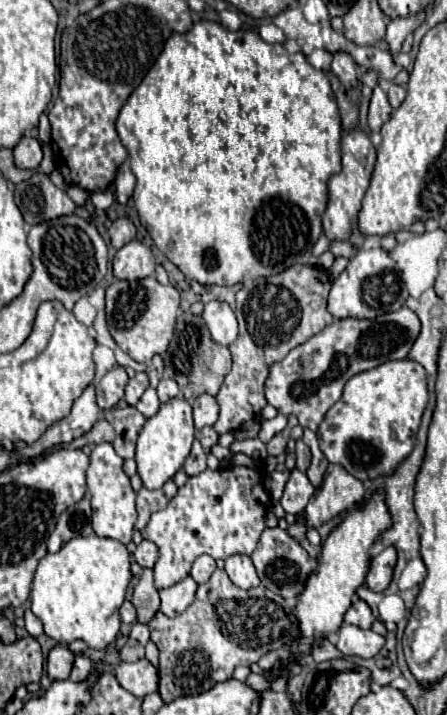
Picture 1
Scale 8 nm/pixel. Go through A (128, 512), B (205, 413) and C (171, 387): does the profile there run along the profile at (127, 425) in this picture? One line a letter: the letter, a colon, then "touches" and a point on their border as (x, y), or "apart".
A: touches (116, 452)
B: apart
C: apart

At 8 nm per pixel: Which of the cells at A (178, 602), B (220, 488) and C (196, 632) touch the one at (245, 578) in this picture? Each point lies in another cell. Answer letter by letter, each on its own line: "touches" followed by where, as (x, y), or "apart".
A: apart
B: touches (237, 554)
C: touches (236, 584)

